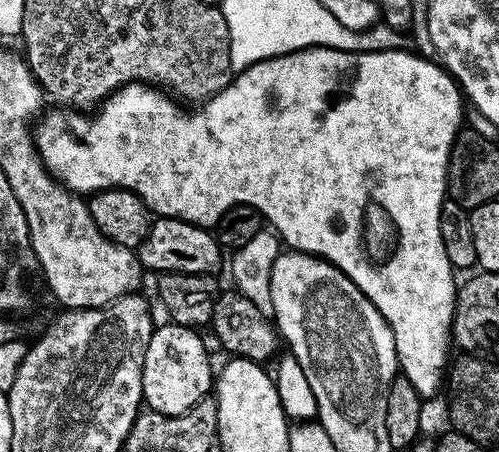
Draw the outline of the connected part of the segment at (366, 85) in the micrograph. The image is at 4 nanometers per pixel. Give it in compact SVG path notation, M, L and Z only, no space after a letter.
M316 47L292 51L250 65L247 69L241 70L231 80L230 85L224 87L224 91L201 102L197 107L187 107L173 96L167 95L161 88L151 87L146 83L123 85L101 102L93 115L69 107L54 107L51 113L43 112L33 135L34 145L38 148L38 154L47 171L61 185L79 195L93 195L105 189L127 189L144 199L151 214L175 217L203 227L217 225L224 211L237 205L256 207L265 224L277 233L285 244L287 241L290 244L287 246L293 252L310 253L314 257L331 261L340 271L344 271L344 275L348 275L348 279L352 279L352 283L356 283L356 287L360 287L360 291L364 291L364 295L374 304L376 311L380 311L380 315L384 315L384 319L390 324L401 376L406 377L408 383L412 383L412 387L416 387L423 399L430 399L437 395L441 385L443 388L444 378L448 373L448 362L451 360L456 271L448 263L448 255L444 255L444 243L440 239L440 207L447 196L446 168L450 162L450 152L454 140L463 128L462 101L464 105L464 94L458 82L437 60L429 56L421 56L406 49L349 53L339 49Z

